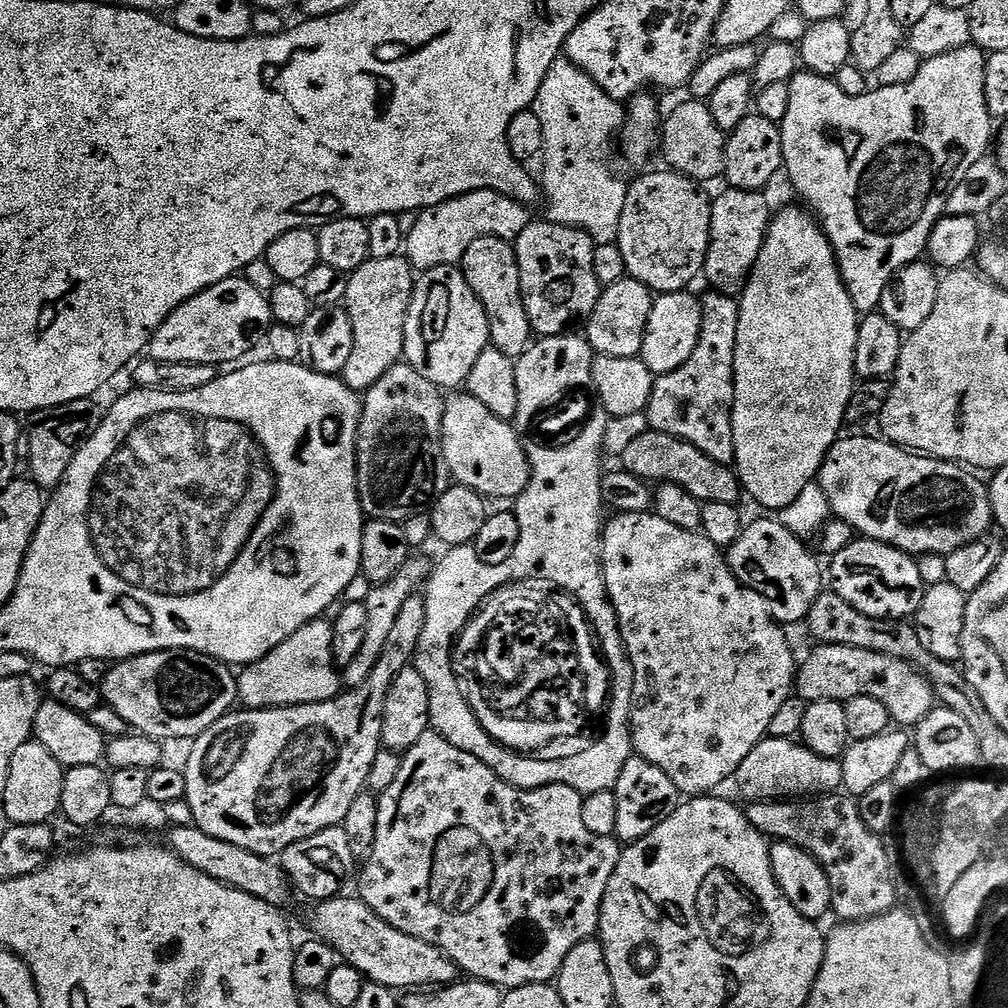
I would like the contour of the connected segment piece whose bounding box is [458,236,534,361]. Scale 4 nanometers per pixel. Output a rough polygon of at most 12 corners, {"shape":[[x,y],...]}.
{"shape":[[470,242],[458,267],[491,347],[519,360],[534,333],[515,247]]}

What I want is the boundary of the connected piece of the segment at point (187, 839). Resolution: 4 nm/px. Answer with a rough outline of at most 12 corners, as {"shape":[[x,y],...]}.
{"shape":[[169,827],[167,847],[206,878],[284,906],[290,881],[275,859]]}

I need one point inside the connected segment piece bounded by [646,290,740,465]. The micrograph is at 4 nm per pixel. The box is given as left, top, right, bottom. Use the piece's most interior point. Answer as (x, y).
(694, 403)

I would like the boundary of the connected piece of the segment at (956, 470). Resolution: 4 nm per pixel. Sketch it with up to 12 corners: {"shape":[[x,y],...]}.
{"shape":[[883,438],[818,483],[853,533],[942,556],[993,531],[988,484]]}

